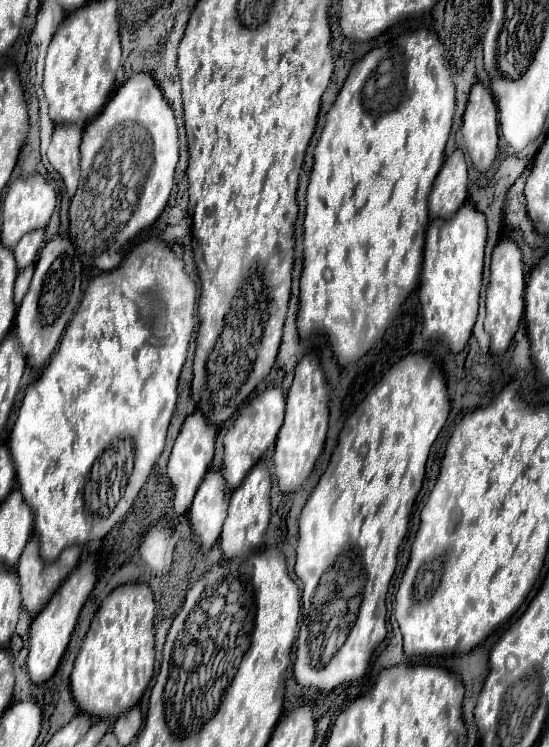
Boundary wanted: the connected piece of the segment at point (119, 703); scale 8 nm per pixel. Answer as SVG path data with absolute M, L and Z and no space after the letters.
M123 584L101 602L71 672L71 692L83 712L115 720L139 702L155 666L153 618L155 600L147 584Z

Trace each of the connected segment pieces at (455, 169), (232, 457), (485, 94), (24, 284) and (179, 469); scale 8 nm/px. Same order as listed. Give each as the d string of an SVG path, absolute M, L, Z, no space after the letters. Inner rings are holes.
M455 150L445 158L441 172L437 174L429 194L431 218L451 218L467 198L467 164L461 150Z
M267 388L259 396L255 396L243 410L237 414L233 426L227 430L225 444L225 460L223 460L223 476L231 488L237 488L251 466L267 452L267 448L275 442L277 432L283 422L285 412L285 394L279 388Z
M481 82L473 84L469 92L461 132L473 166L485 172L497 154L497 104Z
M27 266L25 270L19 270L19 274L17 274L17 280L15 280L15 302L17 302L17 306L21 304L27 288L31 284L31 276L33 276L33 266Z
M195 410L193 414L189 414L181 426L181 432L175 440L175 446L173 446L173 452L169 456L169 464L167 464L167 474L175 486L175 512L177 514L183 514L191 502L193 502L193 496L203 480L203 476L207 474L209 470L209 464L213 460L213 450L215 450L215 436L217 436L217 428L201 414L201 410Z

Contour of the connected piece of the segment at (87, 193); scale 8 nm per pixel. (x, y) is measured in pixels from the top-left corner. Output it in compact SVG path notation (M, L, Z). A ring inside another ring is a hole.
M137 72L119 86L101 114L83 130L81 180L71 200L69 236L85 266L99 270L119 266L123 260L121 248L141 230L149 228L163 212L173 188L177 160L179 150L173 110L165 102L153 76ZM131 202L135 204L133 212Z

